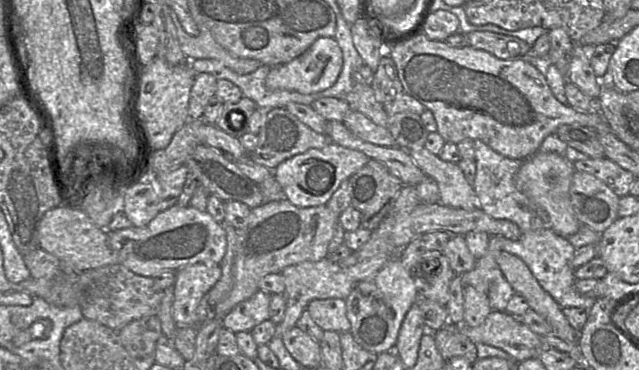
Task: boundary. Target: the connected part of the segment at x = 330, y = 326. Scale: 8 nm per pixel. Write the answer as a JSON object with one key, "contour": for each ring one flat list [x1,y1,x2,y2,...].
{"contour":[[340,298,312,300,306,309,312,320,323,331,350,332,351,323,347,318,346,302]]}

